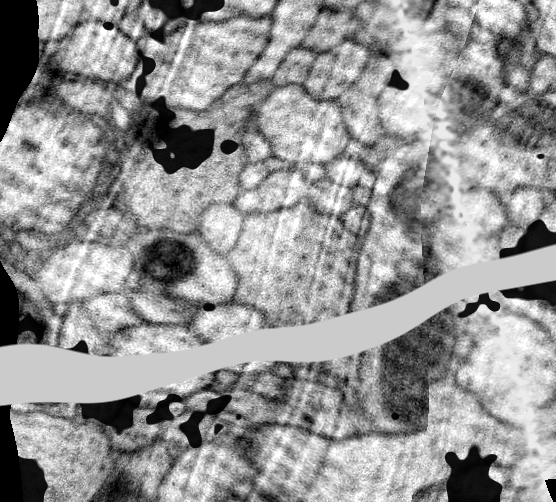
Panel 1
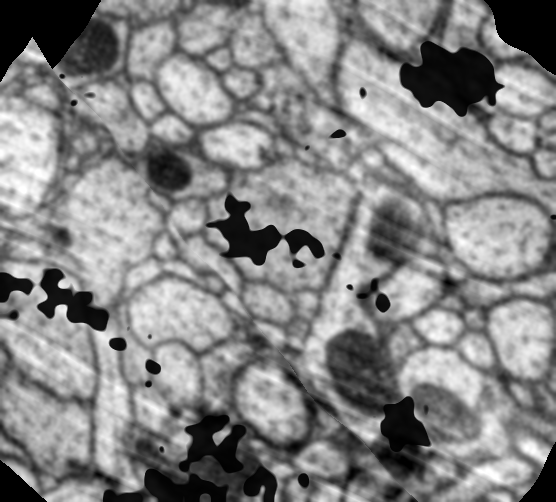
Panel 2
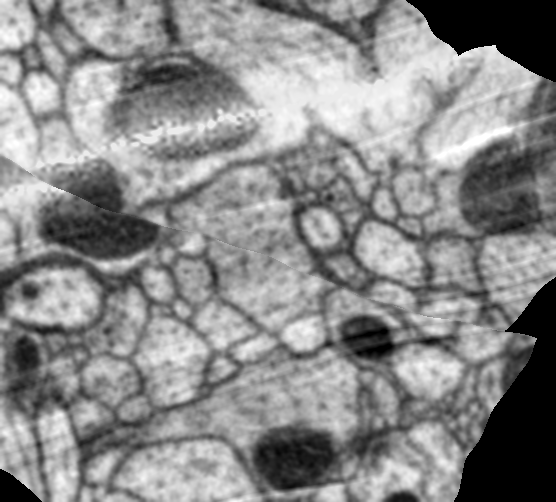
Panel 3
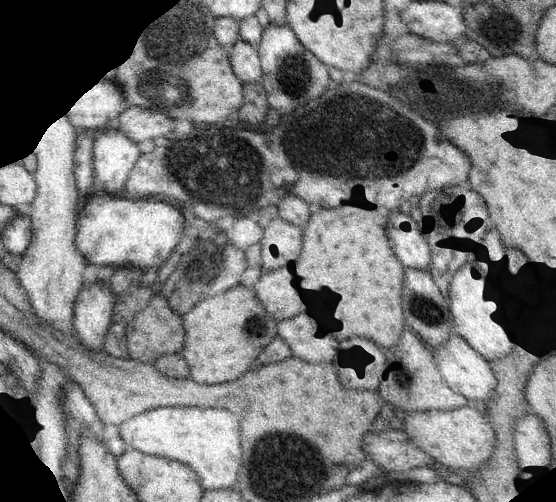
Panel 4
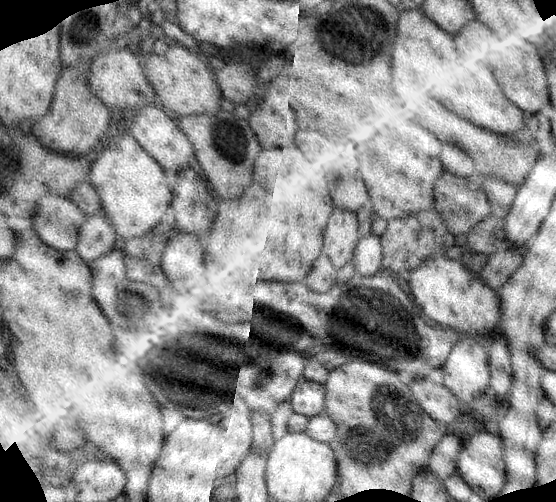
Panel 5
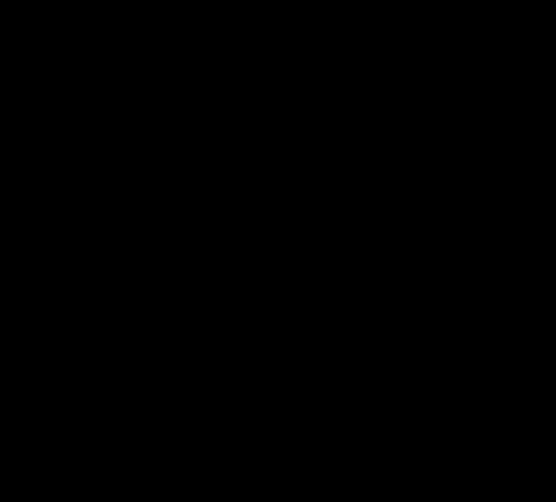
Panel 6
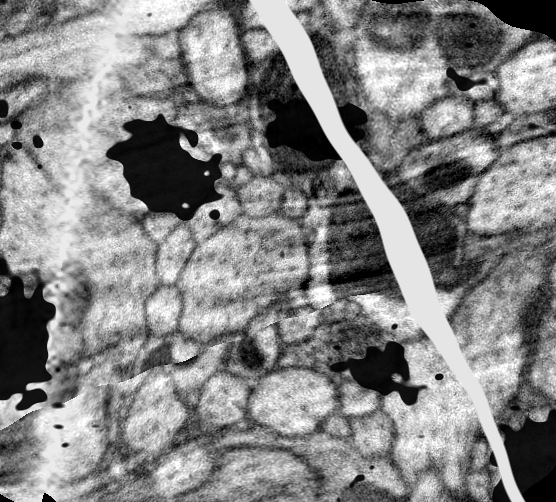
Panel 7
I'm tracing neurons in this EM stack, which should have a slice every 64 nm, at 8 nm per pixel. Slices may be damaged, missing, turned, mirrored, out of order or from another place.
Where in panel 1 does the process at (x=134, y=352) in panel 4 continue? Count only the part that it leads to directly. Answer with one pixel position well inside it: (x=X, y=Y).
(x=331, y=74)

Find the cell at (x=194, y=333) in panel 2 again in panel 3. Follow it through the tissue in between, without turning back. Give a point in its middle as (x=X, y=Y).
(x=171, y=356)

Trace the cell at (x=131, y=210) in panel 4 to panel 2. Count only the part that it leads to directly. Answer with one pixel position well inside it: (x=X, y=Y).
(x=269, y=401)

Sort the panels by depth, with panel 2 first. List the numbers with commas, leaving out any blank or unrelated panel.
2, 1, 3, 5, 7, 4

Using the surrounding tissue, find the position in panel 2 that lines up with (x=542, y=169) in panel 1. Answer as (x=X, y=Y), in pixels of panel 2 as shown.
(x=486, y=386)

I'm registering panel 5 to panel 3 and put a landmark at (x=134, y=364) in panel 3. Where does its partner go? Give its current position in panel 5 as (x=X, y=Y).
(x=431, y=193)

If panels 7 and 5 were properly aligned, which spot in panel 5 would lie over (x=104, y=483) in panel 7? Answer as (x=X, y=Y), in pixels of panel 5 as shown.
(x=165, y=16)

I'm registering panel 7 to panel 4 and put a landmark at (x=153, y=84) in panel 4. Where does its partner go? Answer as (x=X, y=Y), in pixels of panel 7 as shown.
(x=408, y=15)

